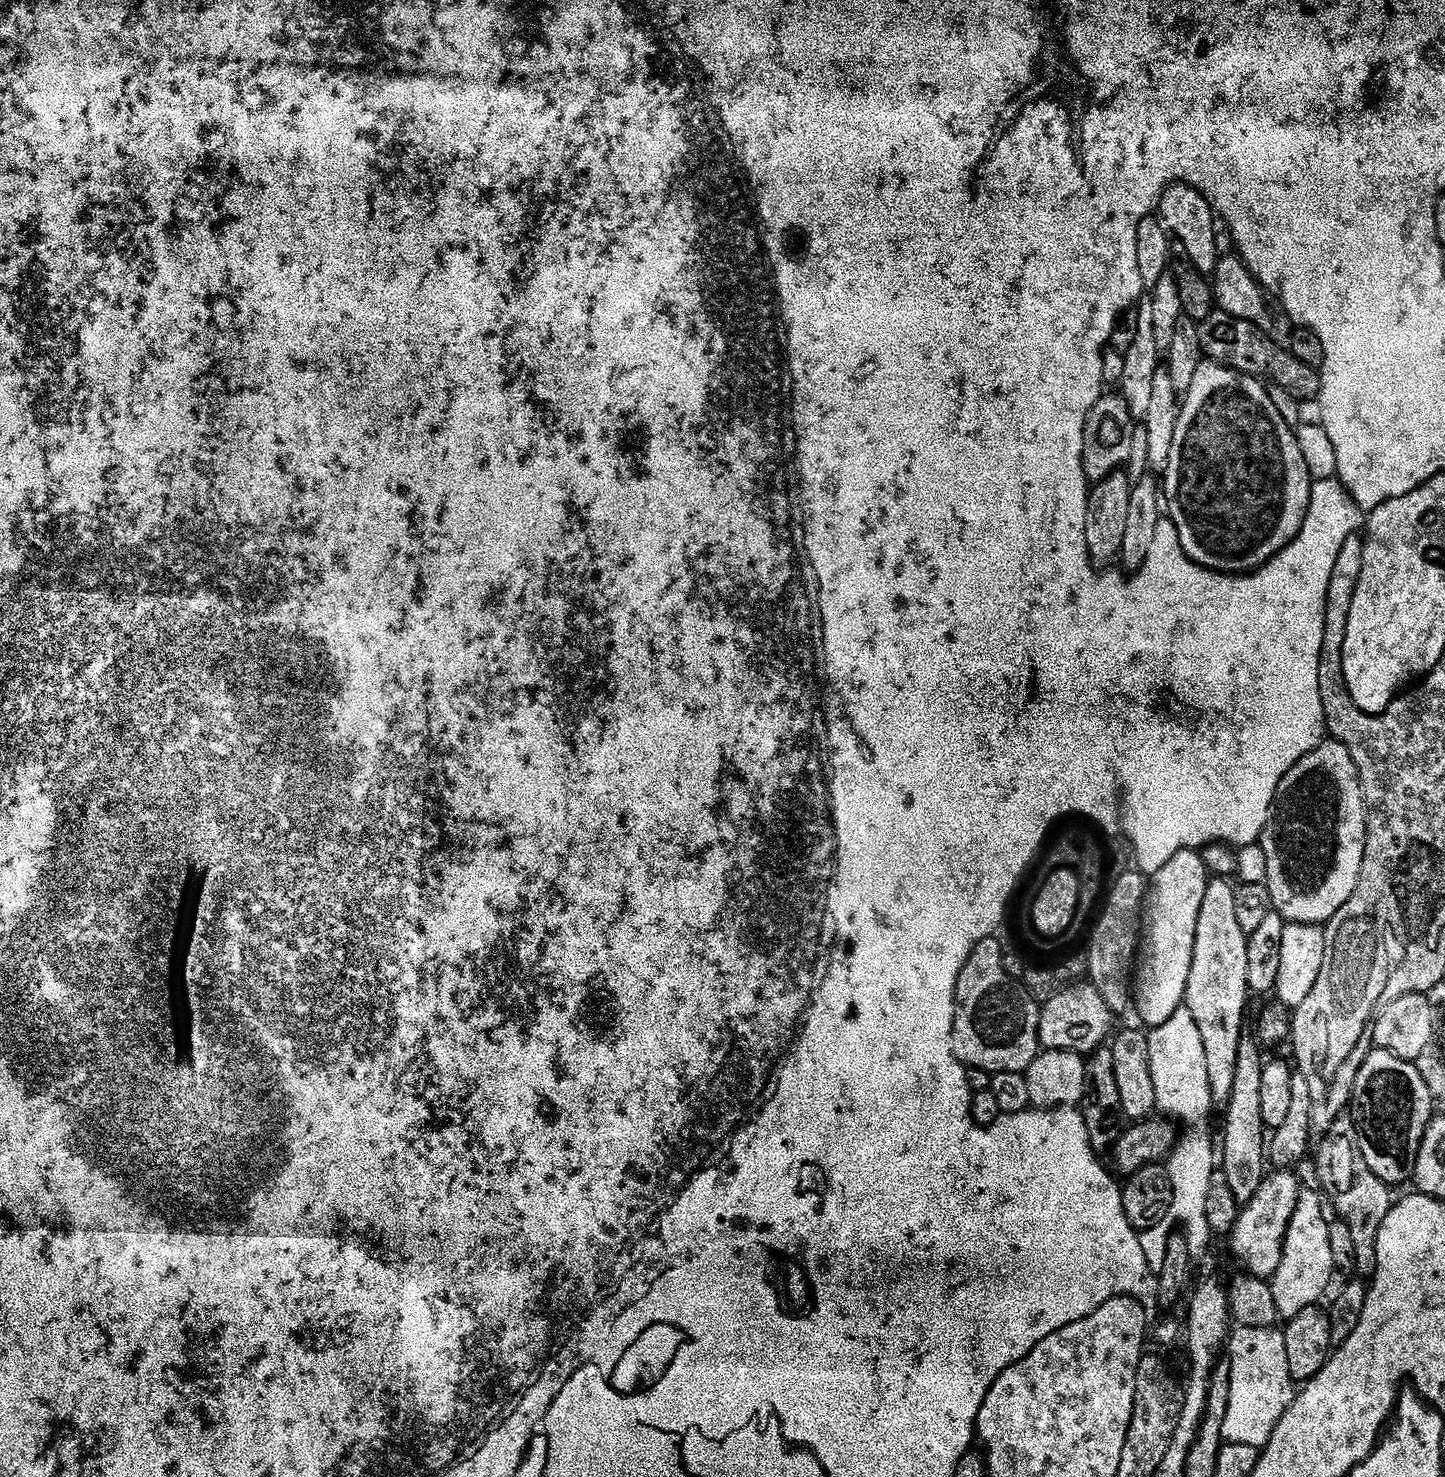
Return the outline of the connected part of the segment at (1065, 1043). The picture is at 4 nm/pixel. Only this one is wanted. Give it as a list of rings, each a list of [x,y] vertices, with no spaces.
[[[1091,982],[1077,983],[1055,994],[1054,998],[1047,1000],[1041,1007],[1038,1026],[1040,1047],[1044,1050],[1091,1054],[1097,1048],[1105,1047],[1106,1041],[1113,1035],[1112,1019],[1113,1010],[1106,998],[1102,998],[1100,991]]]

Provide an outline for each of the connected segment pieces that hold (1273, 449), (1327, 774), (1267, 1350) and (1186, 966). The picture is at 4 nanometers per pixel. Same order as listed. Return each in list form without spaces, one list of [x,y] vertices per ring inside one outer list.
[[[1211,362],[1198,366],[1198,374],[1194,374],[1194,382],[1190,382],[1190,390],[1183,393],[1178,426],[1174,426],[1174,447],[1170,449],[1168,467],[1163,469],[1162,476],[1164,476],[1162,500],[1166,505],[1166,516],[1167,519],[1174,522],[1174,526],[1178,530],[1178,538],[1184,553],[1198,566],[1209,568],[1211,572],[1229,574],[1247,574],[1256,571],[1266,561],[1275,558],[1299,534],[1302,530],[1302,522],[1306,522],[1314,483],[1310,470],[1306,470],[1306,461],[1302,459],[1302,450],[1298,447],[1298,438],[1294,428],[1286,424],[1282,414],[1274,406],[1269,389],[1255,376],[1247,376],[1246,373],[1235,372],[1224,364]]]
[[[1331,738],[1325,739],[1323,744],[1319,744],[1310,754],[1306,754],[1288,771],[1286,778],[1282,778],[1282,782],[1278,786],[1276,797],[1272,803],[1272,816],[1264,827],[1264,834],[1260,837],[1258,844],[1264,848],[1266,854],[1266,878],[1270,898],[1272,899],[1272,911],[1278,913],[1284,921],[1289,924],[1318,924],[1324,926],[1327,925],[1330,918],[1334,918],[1334,914],[1338,914],[1338,910],[1342,910],[1342,906],[1346,906],[1350,894],[1354,894],[1354,890],[1358,886],[1358,878],[1364,861],[1366,810],[1364,809],[1364,795],[1360,785],[1360,775],[1354,766],[1354,758],[1350,758],[1350,750],[1346,750],[1344,744]]]
[[[1237,1327],[1226,1345],[1227,1355],[1232,1355],[1230,1370],[1230,1406],[1226,1406],[1226,1422],[1222,1434],[1230,1444],[1254,1446],[1264,1449],[1270,1442],[1282,1414],[1292,1405],[1298,1391],[1286,1362],[1286,1342],[1279,1327]]]
[[[1191,848],[1174,854],[1174,858],[1170,858],[1170,862],[1166,862],[1166,866],[1162,866],[1162,870],[1151,877],[1150,887],[1146,892],[1146,943],[1142,948],[1142,959],[1134,972],[1134,1008],[1136,1004],[1136,1012],[1141,1020],[1139,1023],[1145,1029],[1161,1028],[1174,1018],[1180,1008],[1185,1007],[1184,995],[1190,982],[1194,942],[1198,934],[1198,914],[1202,910],[1202,898],[1206,898],[1209,879],[1203,855]]]

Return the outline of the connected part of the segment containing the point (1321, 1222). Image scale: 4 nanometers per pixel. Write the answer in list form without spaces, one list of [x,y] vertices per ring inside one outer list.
[[[1301,1191],[1298,1204],[1294,1206],[1294,1218],[1290,1218],[1284,1239],[1282,1262],[1278,1262],[1276,1273],[1270,1278],[1277,1313],[1284,1318],[1319,1305],[1324,1291],[1332,1284],[1332,1274],[1337,1271],[1330,1250],[1330,1220],[1329,1217],[1324,1217],[1326,1204],[1321,1193],[1316,1192]]]

